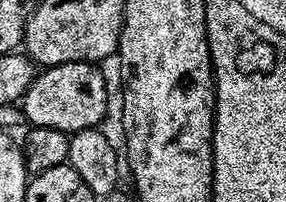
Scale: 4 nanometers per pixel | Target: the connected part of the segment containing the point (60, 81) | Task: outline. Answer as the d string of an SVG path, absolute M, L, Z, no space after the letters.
M91 61L47 66L37 72L34 83L24 92L22 110L29 126L54 127L66 134L95 129L108 113L108 85Z

